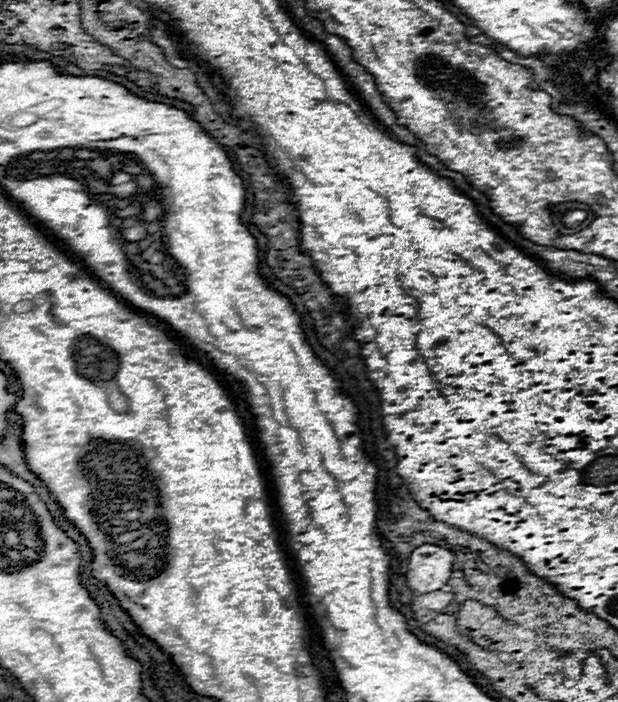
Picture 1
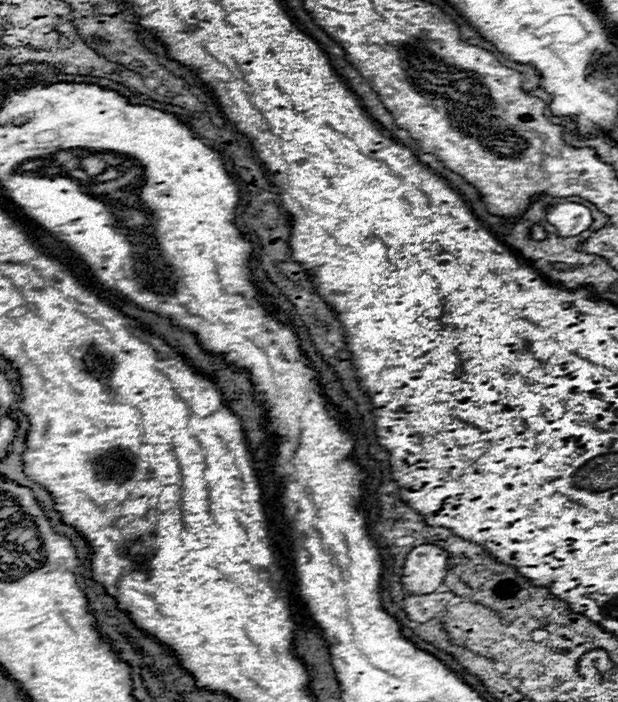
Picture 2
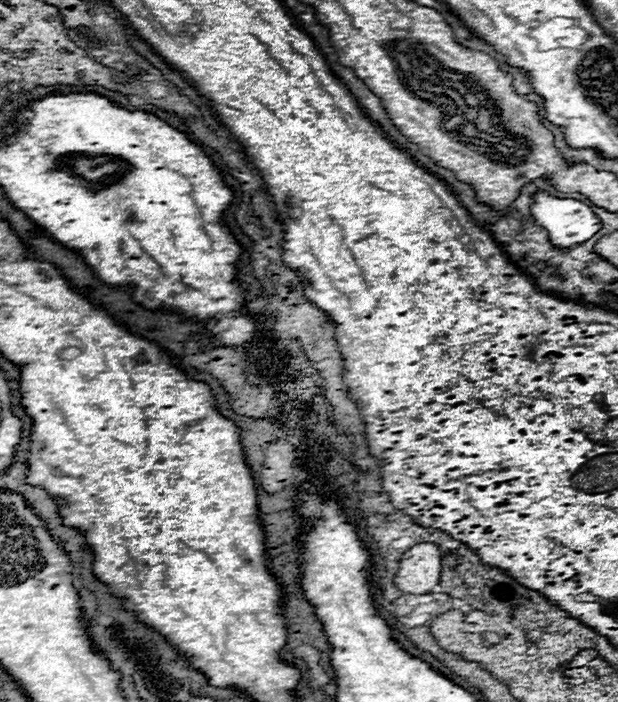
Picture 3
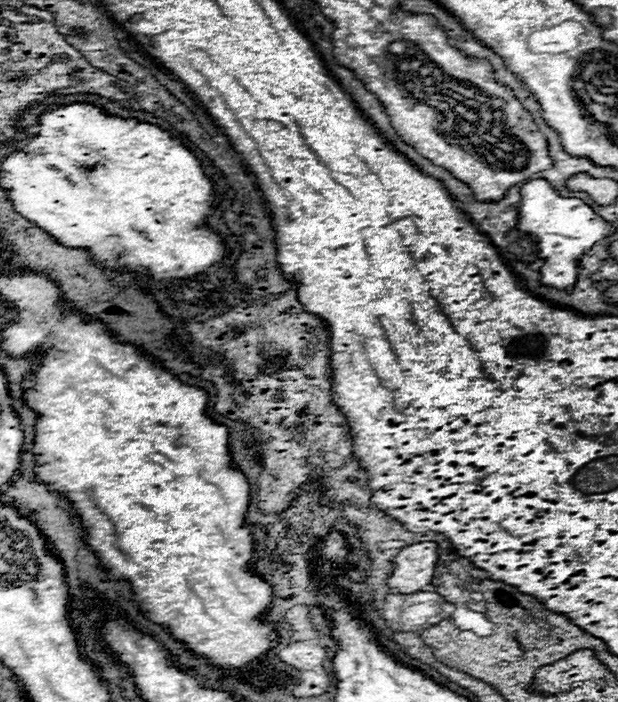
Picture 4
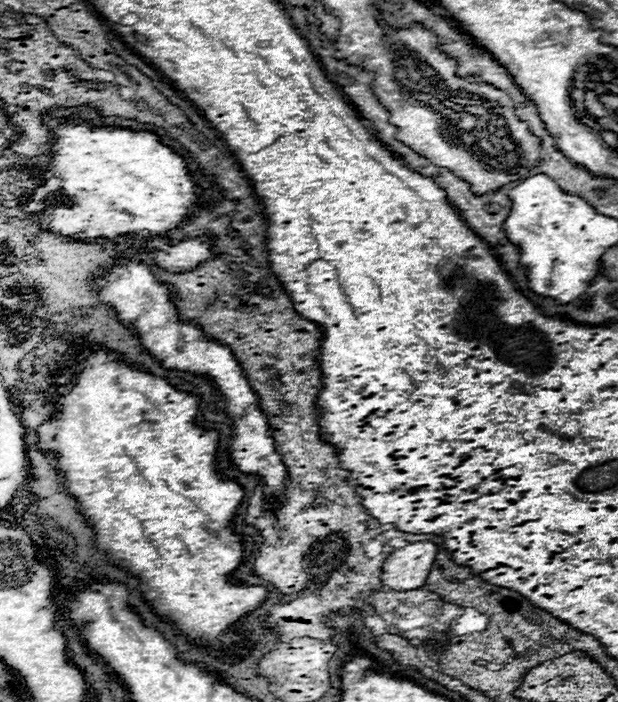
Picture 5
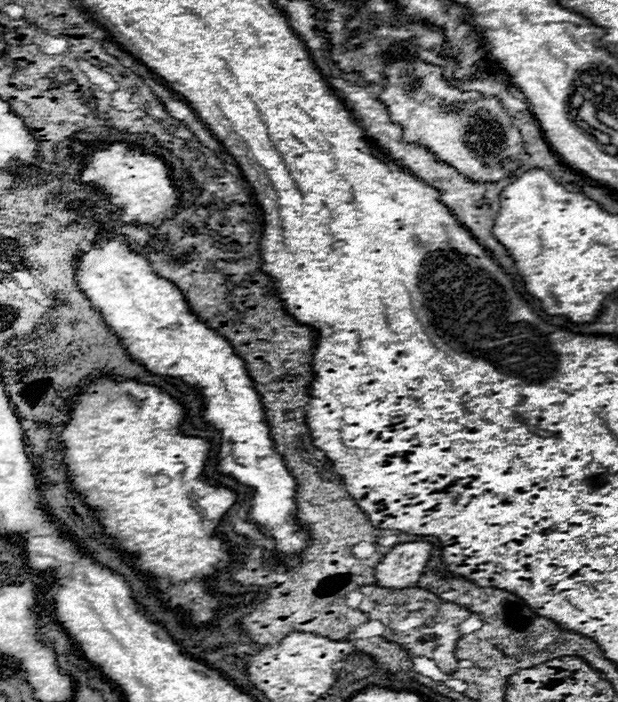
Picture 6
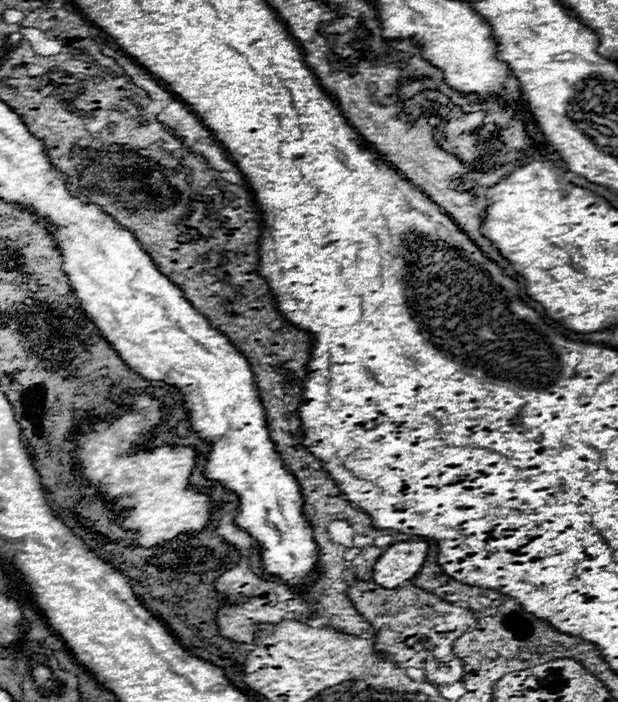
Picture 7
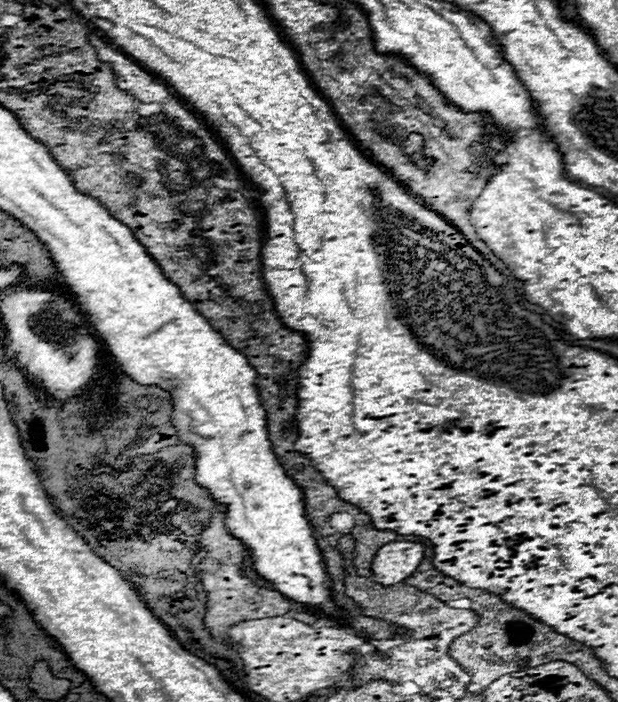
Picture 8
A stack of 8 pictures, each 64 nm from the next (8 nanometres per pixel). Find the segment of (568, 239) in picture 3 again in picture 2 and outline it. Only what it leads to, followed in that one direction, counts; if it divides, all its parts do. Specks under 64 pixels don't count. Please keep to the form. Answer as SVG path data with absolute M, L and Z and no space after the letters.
M562 202L548 208L546 220L556 226L560 236L578 236L592 224L592 214L582 204Z

